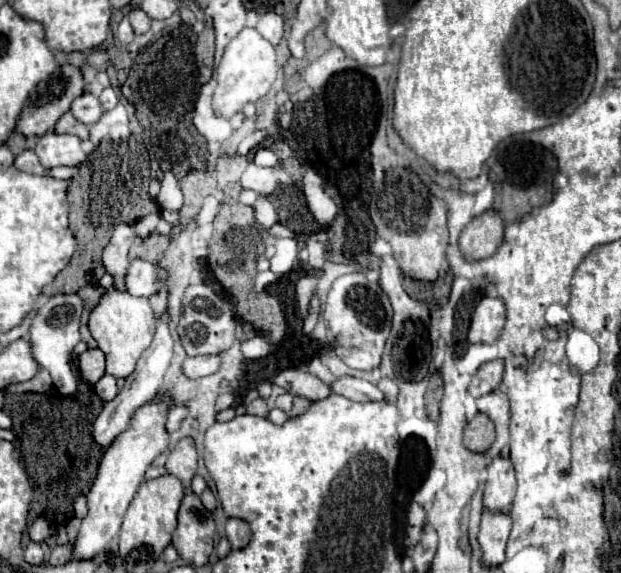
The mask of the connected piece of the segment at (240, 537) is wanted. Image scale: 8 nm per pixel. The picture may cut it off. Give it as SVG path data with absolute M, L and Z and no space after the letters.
M228 519L226 523L226 537L232 545L232 549L244 549L250 541L250 527L242 519Z

